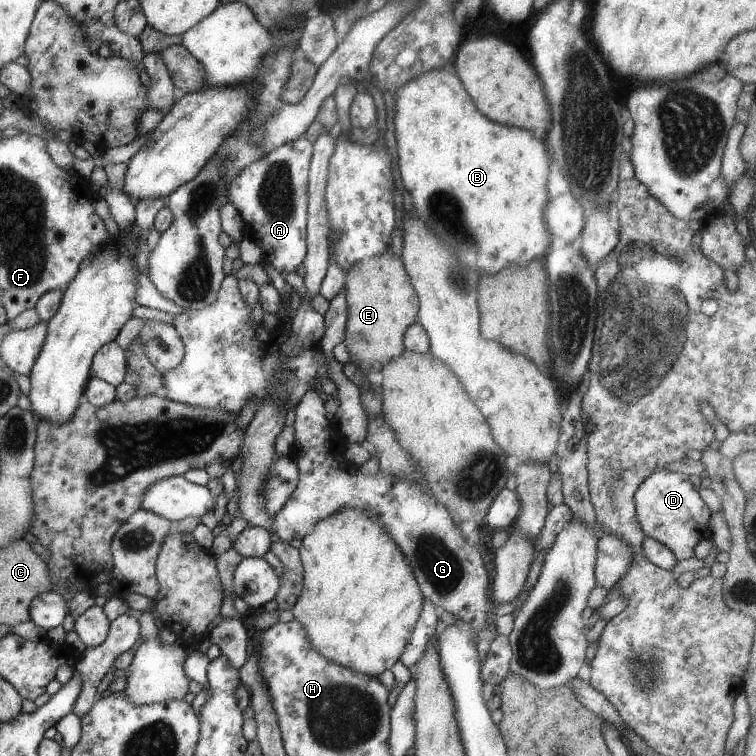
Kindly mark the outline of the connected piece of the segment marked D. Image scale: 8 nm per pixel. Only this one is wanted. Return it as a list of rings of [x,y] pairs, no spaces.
[[[661,469],[653,471],[633,494],[635,518],[643,534],[666,546],[676,560],[693,557],[695,544],[703,539],[711,539],[709,518],[712,512],[701,499],[697,488],[689,481],[689,476]]]

